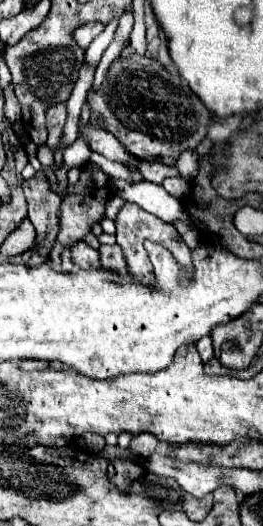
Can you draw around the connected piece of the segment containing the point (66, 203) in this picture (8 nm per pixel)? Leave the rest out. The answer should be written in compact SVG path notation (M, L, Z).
M85 164L83 172L81 172L81 178L75 186L69 186L67 188L67 198L63 200L61 204L61 230L57 234L57 242L53 244L51 252L49 252L49 262L51 264L61 264L61 250L65 246L73 246L77 244L87 232L91 232L91 224L93 222L99 222L103 218L103 212L105 212L105 202L107 202L107 196L111 192L107 192L107 180L109 176L95 164Z

